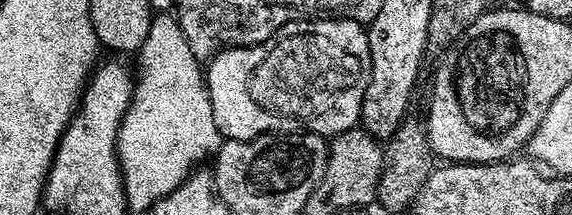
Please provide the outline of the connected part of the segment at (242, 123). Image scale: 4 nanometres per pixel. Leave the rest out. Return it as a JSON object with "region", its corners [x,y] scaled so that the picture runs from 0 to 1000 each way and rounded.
{"region":[[[514,93],[441,223],[392,223],[360,302],[358,367],[372,493],[372,567],[379,567],[385,637],[441,651],[469,623],[545,614],[577,642],[629,572],[647,340],[645,195],[636,116],[621,93]]]}

